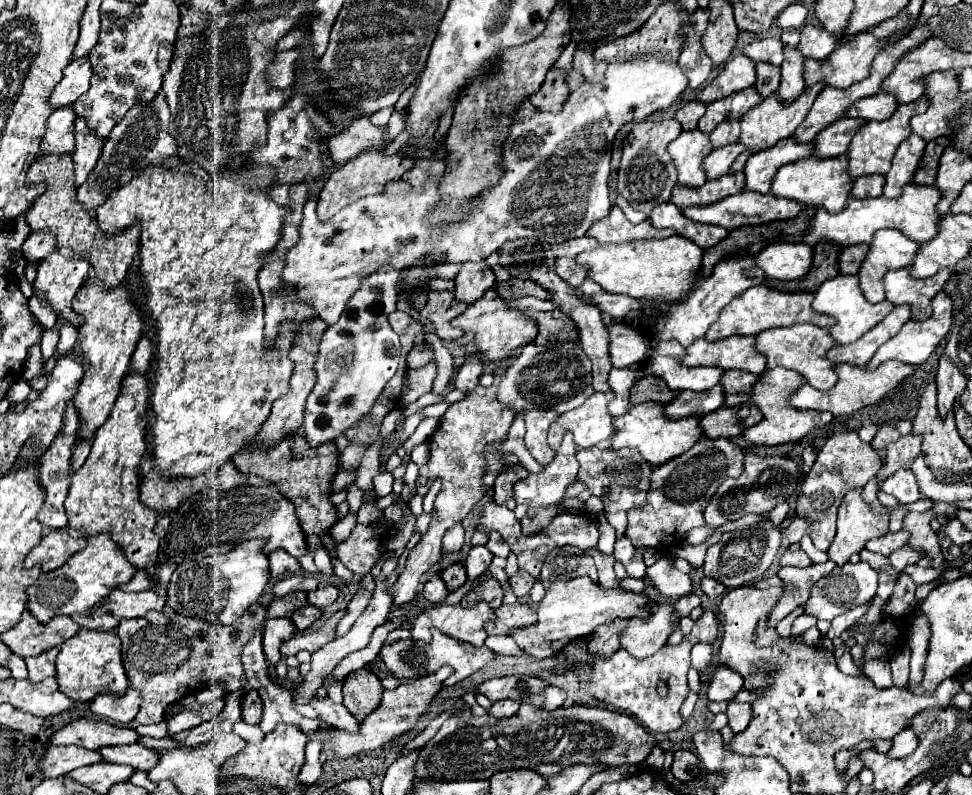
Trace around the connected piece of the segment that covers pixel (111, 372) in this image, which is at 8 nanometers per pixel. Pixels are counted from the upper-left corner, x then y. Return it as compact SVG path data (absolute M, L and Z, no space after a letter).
M88 280L84 288L76 294L72 304L74 312L84 316L84 324L78 332L78 344L74 344L74 352L84 360L84 378L72 398L74 408L80 418L80 428L76 440L92 440L96 430L106 422L108 414L114 408L114 402L120 394L122 378L128 374L130 358L136 350L136 344L142 336L142 312L136 304L130 304L130 292L120 286L106 290L98 280Z

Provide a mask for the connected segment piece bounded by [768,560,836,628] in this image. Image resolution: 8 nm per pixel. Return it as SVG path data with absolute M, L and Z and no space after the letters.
M832 560L824 564L814 564L810 568L794 568L794 566L780 568L778 578L784 582L784 596L780 598L780 604L776 604L776 608L768 618L770 628L776 628L776 624L782 618L786 618L798 606L802 606L804 600L808 600L808 588L812 588L816 580L828 576L828 572L832 572L834 568L836 564Z

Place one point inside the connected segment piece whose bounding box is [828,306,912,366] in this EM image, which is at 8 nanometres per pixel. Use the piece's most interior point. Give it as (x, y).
(858, 353)

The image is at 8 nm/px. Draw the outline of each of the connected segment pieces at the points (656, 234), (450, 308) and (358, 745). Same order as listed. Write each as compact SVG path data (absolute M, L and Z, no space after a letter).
M618 206L612 208L608 218L598 220L598 224L588 230L588 236L596 238L600 244L628 244L636 240L666 238L676 234L671 228L656 229L648 220L634 226Z
M430 292L428 294L428 304L424 310L420 310L422 318L428 318L434 322L436 326L436 334L448 342L448 340L456 340L460 336L464 336L464 332L460 328L452 328L452 320L456 316L460 316L468 306L460 304L452 298L450 292Z
M442 666L438 672L434 674L428 674L424 678L418 678L418 680L412 680L408 684L402 684L398 686L396 690L386 690L384 692L384 700L380 704L380 708L376 712L372 712L372 716L368 716L368 720L360 722L360 732L358 734L348 734L348 732L340 732L336 730L336 738L332 740L334 744L334 750L336 754L340 756L352 756L352 754L358 754L362 750L374 750L374 748L380 748L400 736L404 736L406 732L410 732L416 724L416 720L428 712L428 706L430 702L436 698L436 694L444 688L444 680L452 674L454 670L450 666Z

